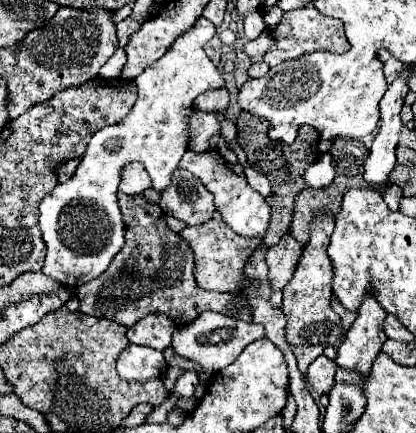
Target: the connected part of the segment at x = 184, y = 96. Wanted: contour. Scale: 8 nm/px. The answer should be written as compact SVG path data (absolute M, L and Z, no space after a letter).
M200 16L190 30L180 34L166 54L134 80L138 86L138 100L130 114L116 126L98 130L88 142L88 150L74 176L42 198L40 230L48 246L42 272L46 276L68 288L78 288L98 278L120 252L124 244L124 222L116 190L124 164L132 160L146 164L146 172L158 192L170 184L170 176L186 152L186 118L192 110L192 100L210 88L224 86L220 70L202 48L214 34L216 26L204 16Z

